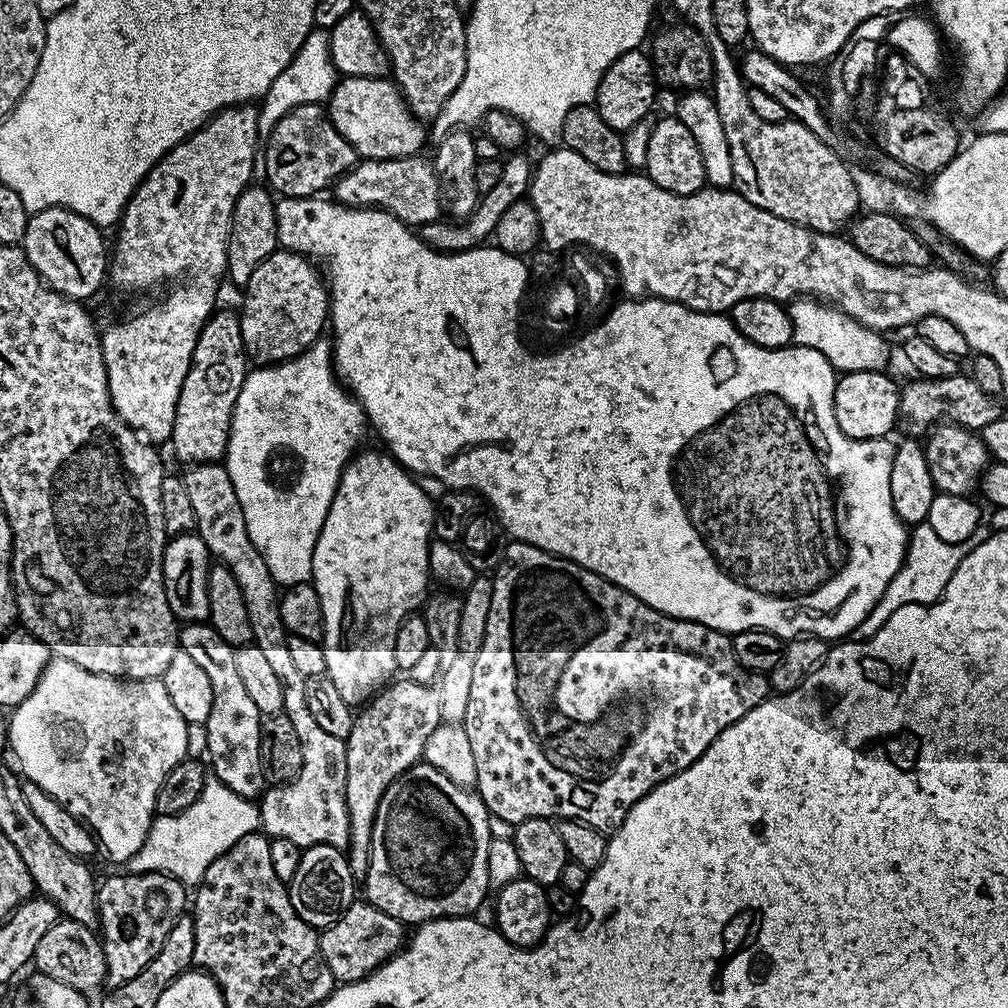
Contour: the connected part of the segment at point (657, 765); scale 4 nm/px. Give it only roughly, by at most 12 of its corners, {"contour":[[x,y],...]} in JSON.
{"contour":[[533,544],[462,726],[497,821],[611,833],[769,699]]}

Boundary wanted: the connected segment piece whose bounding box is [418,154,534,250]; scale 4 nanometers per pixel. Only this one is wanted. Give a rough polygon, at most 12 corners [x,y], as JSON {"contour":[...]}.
{"contour":[[524,154],[502,163],[502,178],[463,222],[419,225],[432,248],[485,243],[498,218],[529,195],[533,165]]}

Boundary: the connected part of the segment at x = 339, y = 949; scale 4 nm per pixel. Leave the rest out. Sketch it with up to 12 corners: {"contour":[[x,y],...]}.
{"contour":[[357,898],[319,933],[340,984],[404,947],[406,926]]}

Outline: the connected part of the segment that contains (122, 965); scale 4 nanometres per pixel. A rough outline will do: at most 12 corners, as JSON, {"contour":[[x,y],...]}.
{"contour":[[164,872],[96,893],[108,988],[130,982],[185,915]]}

